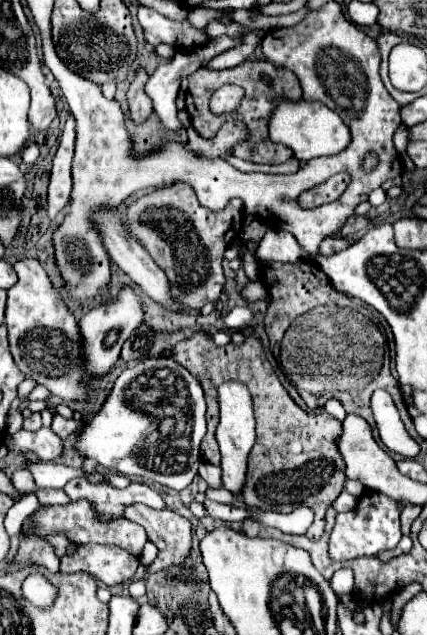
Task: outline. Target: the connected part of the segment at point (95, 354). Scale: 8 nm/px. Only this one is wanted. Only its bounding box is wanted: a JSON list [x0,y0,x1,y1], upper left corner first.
[81,286,143,378]

